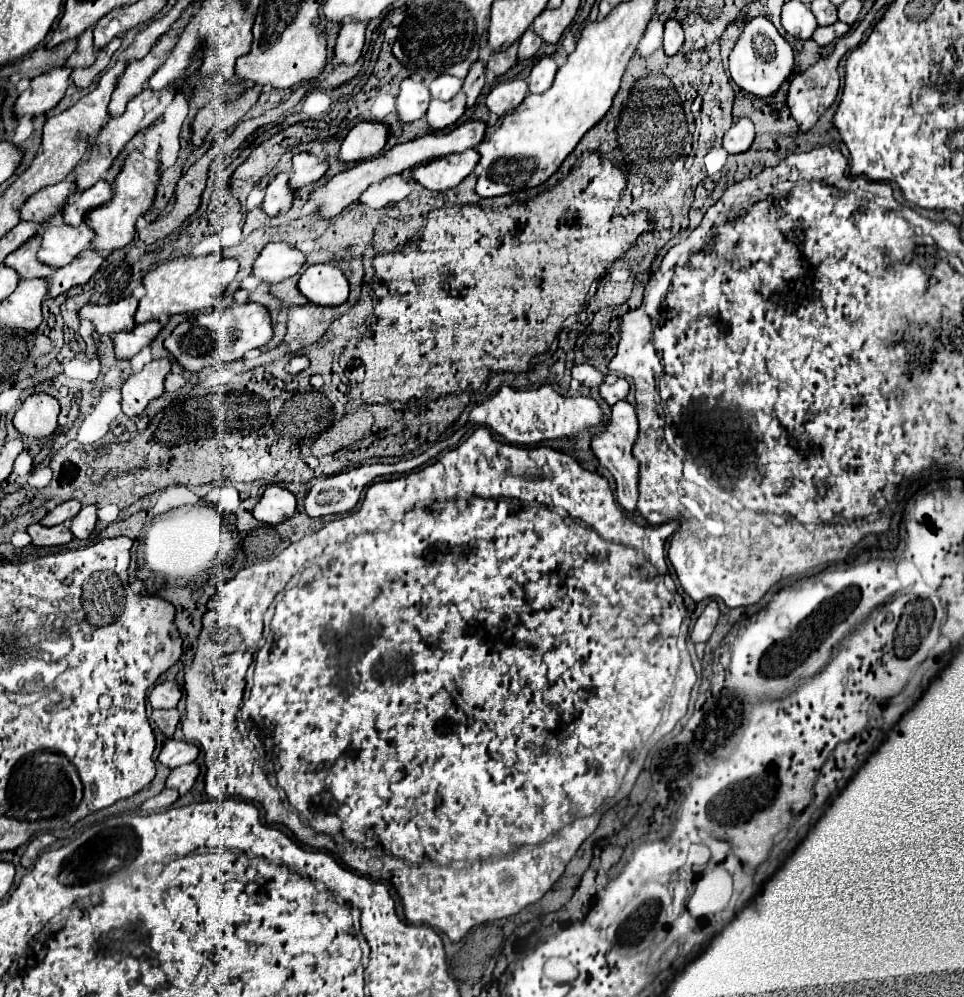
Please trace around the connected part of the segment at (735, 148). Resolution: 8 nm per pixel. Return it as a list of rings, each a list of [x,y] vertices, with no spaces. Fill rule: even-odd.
[[[739,118],[723,136],[723,148],[729,154],[739,154],[745,152],[753,144],[753,122],[749,118]]]

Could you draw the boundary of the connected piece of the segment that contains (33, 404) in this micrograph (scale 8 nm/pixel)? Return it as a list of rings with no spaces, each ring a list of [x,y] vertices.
[[[37,392],[25,398],[13,416],[13,424],[21,434],[29,438],[45,438],[55,432],[57,416],[59,402],[45,392]]]

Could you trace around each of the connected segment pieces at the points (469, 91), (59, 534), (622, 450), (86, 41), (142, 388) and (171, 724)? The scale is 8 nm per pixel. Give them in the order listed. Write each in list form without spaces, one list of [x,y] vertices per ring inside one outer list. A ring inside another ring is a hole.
[[[477,60],[471,66],[467,78],[463,80],[463,92],[467,94],[467,106],[469,108],[475,104],[475,100],[477,100],[481,88],[483,88],[483,84],[485,84],[485,62]]]
[[[31,524],[27,528],[31,540],[35,546],[61,546],[67,544],[73,534],[65,524],[57,524],[57,526],[41,526],[41,524]]]
[[[621,400],[611,408],[611,418],[607,422],[607,426],[603,426],[593,438],[591,438],[591,448],[597,456],[597,460],[613,474],[615,482],[617,482],[617,498],[619,504],[627,510],[633,512],[637,498],[639,498],[639,490],[637,490],[637,482],[639,482],[639,464],[637,458],[631,454],[633,450],[633,442],[637,436],[637,414],[635,408],[627,402]]]
[[[89,28],[89,32],[83,32],[79,36],[77,50],[67,58],[67,68],[85,68],[85,66],[91,66],[95,54],[97,54],[97,48],[93,44],[93,28]]]
[[[161,358],[151,360],[143,366],[141,372],[131,374],[121,388],[123,414],[129,418],[139,416],[153,398],[159,398],[163,394],[163,380],[169,374],[169,370],[171,362],[167,358]]]
[[[153,710],[153,720],[155,724],[159,726],[159,730],[165,734],[165,736],[173,736],[177,724],[179,724],[179,710]]]

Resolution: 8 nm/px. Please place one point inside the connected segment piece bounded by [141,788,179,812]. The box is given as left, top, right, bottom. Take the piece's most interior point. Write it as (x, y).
(167, 796)

